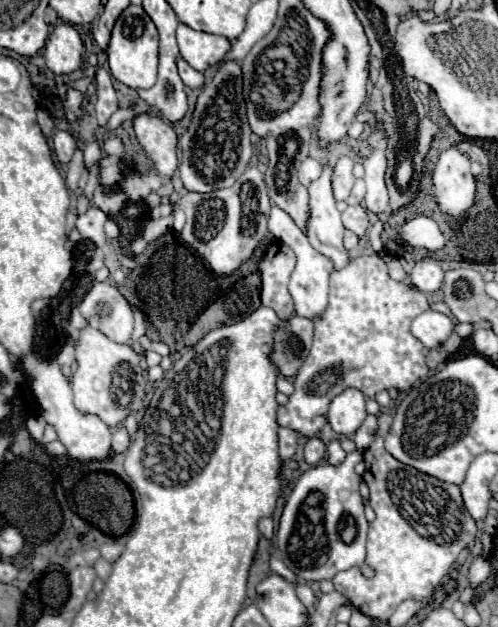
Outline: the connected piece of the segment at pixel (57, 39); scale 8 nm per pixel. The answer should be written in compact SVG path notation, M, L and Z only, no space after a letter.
M68 22L58 24L44 46L44 62L54 74L72 74L82 64L84 44L76 28Z

